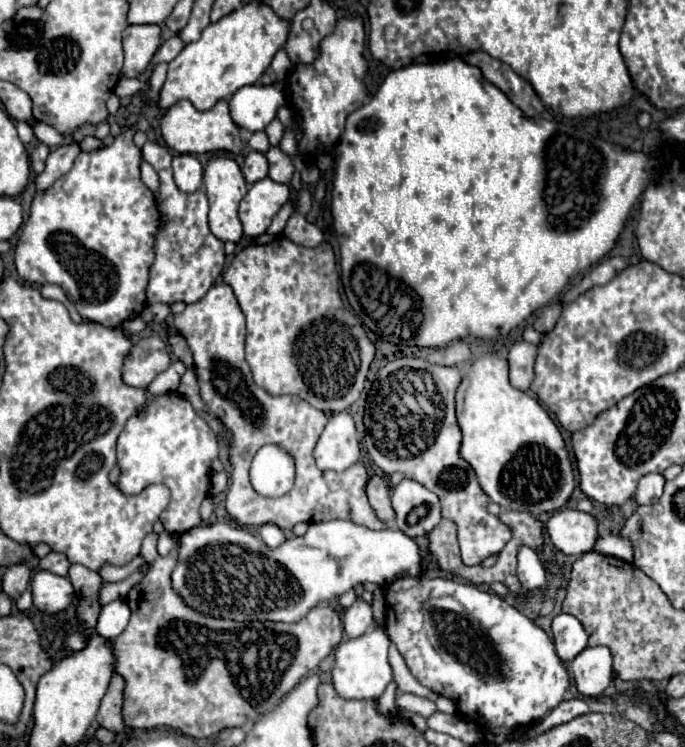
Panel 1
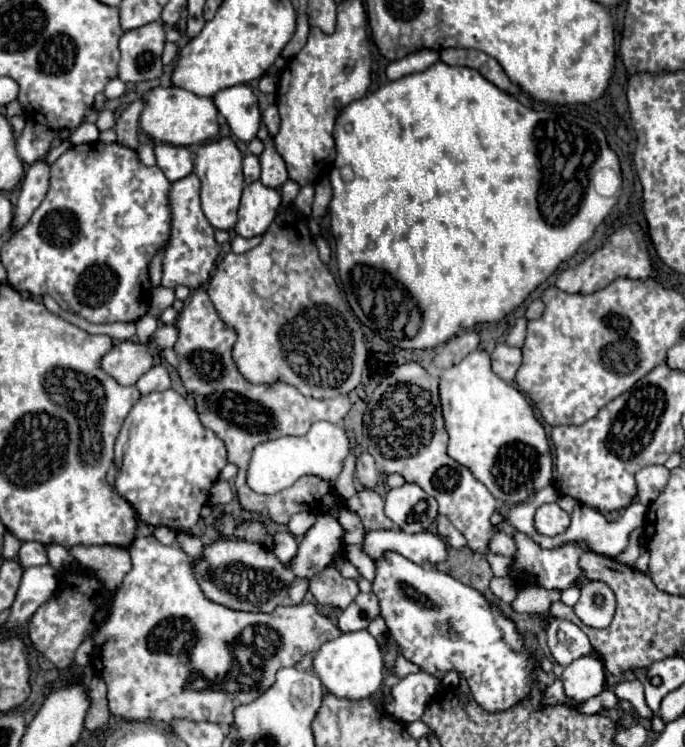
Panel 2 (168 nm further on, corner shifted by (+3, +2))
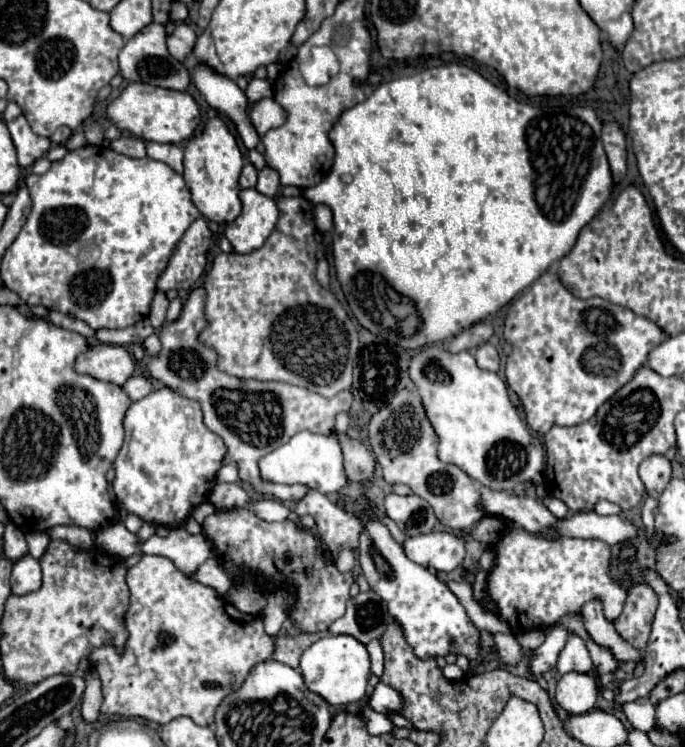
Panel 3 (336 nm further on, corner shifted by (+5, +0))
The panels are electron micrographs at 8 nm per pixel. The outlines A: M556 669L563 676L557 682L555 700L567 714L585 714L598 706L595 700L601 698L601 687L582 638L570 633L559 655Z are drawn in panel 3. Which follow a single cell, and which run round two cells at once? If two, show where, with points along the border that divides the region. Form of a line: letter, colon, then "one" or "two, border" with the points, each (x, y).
A: two, border (593, 674), (569, 671), (563, 675)

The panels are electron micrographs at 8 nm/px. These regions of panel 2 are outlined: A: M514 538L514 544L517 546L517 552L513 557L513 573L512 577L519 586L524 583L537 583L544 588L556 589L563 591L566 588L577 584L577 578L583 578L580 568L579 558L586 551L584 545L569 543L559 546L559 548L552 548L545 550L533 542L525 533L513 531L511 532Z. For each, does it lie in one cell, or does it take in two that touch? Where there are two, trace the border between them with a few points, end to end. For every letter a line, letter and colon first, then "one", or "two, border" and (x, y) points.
A: one

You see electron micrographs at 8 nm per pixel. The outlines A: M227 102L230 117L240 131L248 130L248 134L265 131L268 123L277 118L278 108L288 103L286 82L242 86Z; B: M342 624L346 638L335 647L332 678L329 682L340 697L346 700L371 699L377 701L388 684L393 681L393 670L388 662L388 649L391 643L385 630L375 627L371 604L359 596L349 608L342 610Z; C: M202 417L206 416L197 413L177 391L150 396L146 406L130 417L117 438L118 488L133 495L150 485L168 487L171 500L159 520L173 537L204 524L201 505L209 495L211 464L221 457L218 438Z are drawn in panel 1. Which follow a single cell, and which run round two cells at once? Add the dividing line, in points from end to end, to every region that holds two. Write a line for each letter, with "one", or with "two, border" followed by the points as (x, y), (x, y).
A: one
B: two, border (374, 627), (372, 626), (355, 637), (346, 638)
C: one

